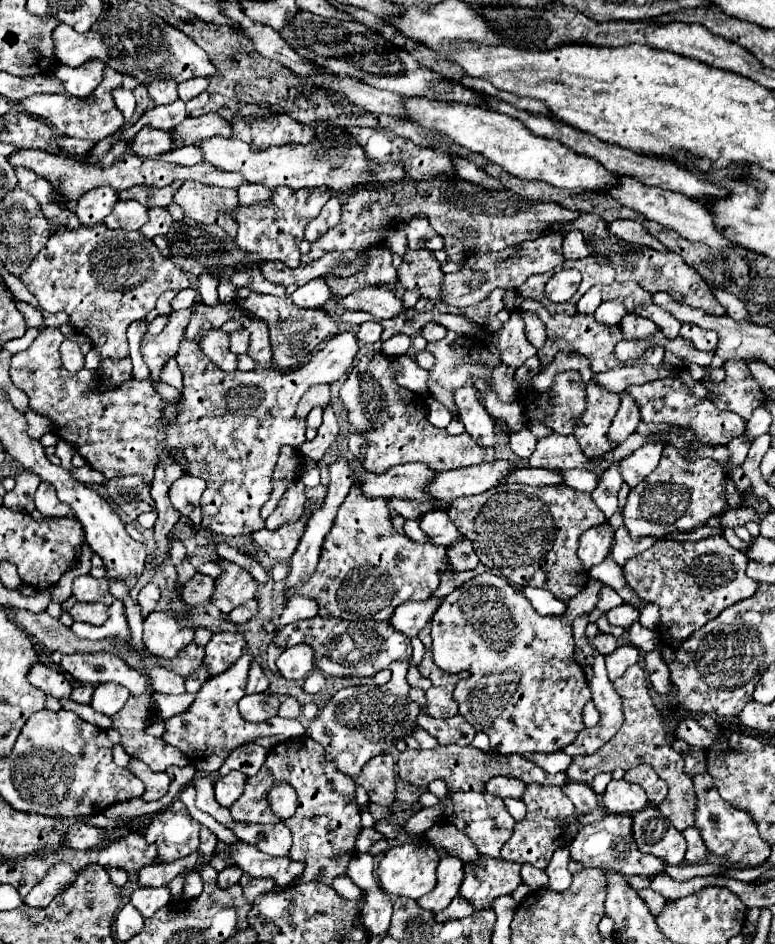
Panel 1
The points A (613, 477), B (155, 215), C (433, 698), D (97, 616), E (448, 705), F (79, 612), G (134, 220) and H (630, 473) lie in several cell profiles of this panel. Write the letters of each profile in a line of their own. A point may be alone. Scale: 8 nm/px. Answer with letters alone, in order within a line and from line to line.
A
B
C E
D F
G
H

